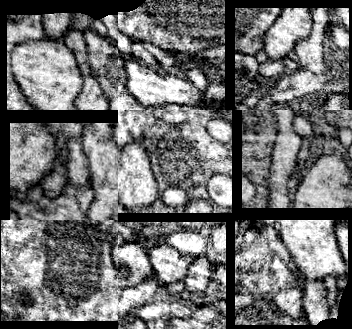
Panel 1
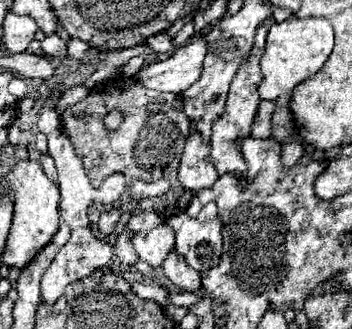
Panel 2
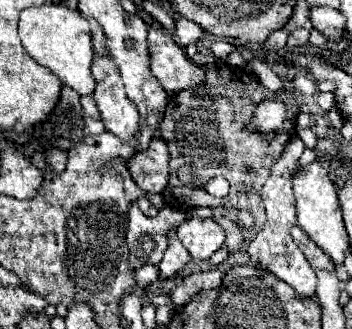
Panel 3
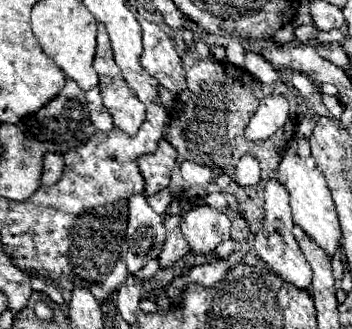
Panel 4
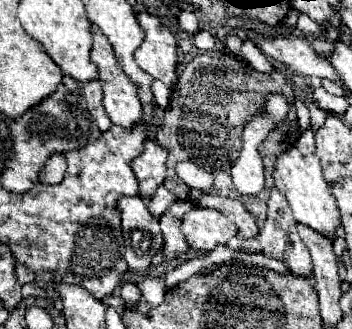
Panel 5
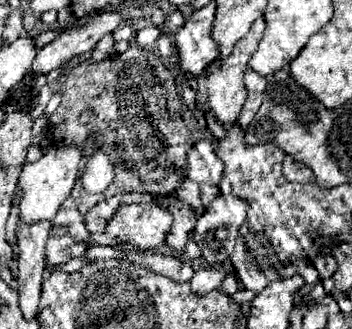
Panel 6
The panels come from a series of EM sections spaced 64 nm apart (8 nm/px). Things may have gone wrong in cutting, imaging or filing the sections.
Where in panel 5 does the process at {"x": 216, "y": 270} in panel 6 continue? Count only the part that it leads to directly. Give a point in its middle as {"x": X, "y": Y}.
{"x": 153, "y": 288}

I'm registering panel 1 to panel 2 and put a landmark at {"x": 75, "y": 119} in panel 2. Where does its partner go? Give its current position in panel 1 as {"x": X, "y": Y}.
{"x": 269, "y": 121}

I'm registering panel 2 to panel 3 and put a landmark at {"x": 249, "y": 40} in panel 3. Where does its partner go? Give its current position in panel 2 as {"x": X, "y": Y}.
{"x": 102, "y": 46}

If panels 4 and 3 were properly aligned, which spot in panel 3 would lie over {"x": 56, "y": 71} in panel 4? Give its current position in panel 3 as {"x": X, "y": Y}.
{"x": 51, "y": 71}

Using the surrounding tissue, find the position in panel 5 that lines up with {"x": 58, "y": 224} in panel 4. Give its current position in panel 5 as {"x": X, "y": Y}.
{"x": 57, "y": 224}

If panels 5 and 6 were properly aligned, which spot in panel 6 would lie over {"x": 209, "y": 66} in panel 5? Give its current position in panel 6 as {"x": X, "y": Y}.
{"x": 141, "y": 65}

